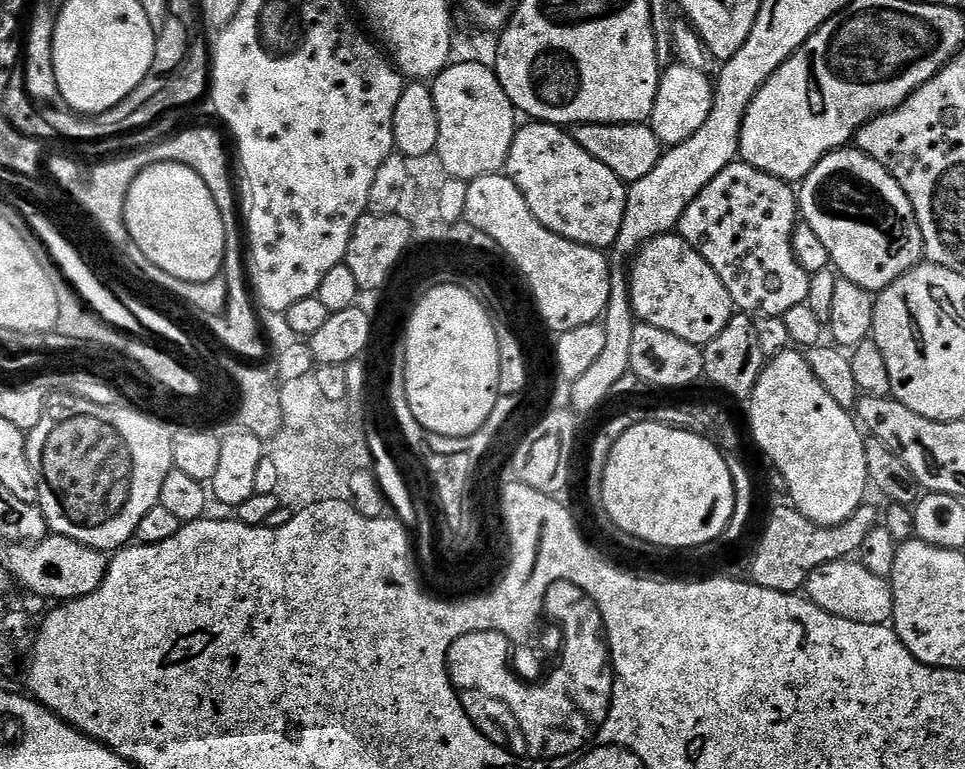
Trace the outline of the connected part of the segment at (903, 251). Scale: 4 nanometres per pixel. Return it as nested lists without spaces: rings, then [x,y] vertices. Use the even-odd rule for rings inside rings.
[[[845,146],[836,149],[834,152],[829,152],[827,156],[822,157],[814,166],[814,170],[810,170],[810,174],[802,181],[798,188],[798,212],[802,217],[803,223],[808,224],[810,230],[814,230],[814,234],[818,234],[818,238],[822,238],[822,246],[826,246],[831,267],[843,279],[854,282],[854,286],[862,286],[873,294],[879,294],[886,286],[890,286],[890,282],[894,282],[902,274],[906,274],[925,259],[922,232],[916,221],[914,208],[910,206],[910,198],[906,198],[906,190],[902,190],[902,186],[898,186],[898,182],[881,164],[874,162],[874,158],[870,158],[855,146]]]

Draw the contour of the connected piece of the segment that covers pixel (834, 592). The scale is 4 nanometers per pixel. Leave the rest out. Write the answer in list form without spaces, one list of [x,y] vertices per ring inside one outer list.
[[[856,558],[835,560],[826,566],[818,566],[818,570],[810,574],[806,596],[822,610],[850,622],[888,624],[894,610],[891,583],[883,576],[870,574],[870,570],[866,570],[866,566],[862,566]]]

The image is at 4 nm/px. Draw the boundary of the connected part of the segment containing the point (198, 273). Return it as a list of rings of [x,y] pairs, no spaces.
[[[152,164],[146,170],[142,170],[142,174],[138,174],[138,178],[134,178],[134,182],[124,199],[122,228],[123,231],[130,234],[130,238],[138,246],[140,256],[143,259],[148,259],[152,268],[157,268],[167,274],[169,281],[175,282],[175,280],[178,280],[177,282],[181,285],[204,283],[215,280],[221,275],[224,266],[224,249],[228,246],[226,234],[224,233],[224,213],[218,210],[218,206],[214,202],[214,194],[210,194],[210,190],[206,190],[206,182],[202,182],[202,178],[186,166],[181,164]]]

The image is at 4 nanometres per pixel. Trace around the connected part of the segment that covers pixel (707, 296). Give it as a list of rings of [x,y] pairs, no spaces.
[[[679,234],[656,236],[645,244],[631,261],[628,272],[629,300],[635,319],[641,324],[658,326],[691,344],[705,345],[722,330],[734,314],[734,305],[722,278],[710,270],[706,258]]]

